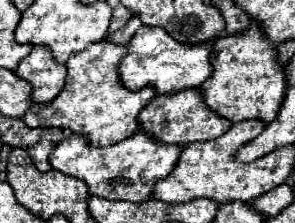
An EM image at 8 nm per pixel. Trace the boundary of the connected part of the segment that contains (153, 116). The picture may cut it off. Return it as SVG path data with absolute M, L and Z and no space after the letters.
M181 89L179 93L169 93L169 95L157 95L149 101L149 105L139 113L139 123L141 127L155 135L163 143L173 143L173 145L189 145L195 141L207 141L207 139L217 139L223 135L229 127L229 119L221 119L215 111L211 111L203 99L201 89Z

